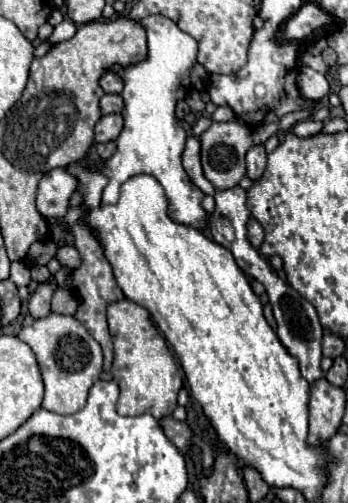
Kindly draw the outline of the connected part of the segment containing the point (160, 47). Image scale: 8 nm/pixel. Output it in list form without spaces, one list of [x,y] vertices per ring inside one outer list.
[[[146,16],[138,20],[138,24],[146,30],[148,38],[146,58],[128,66],[110,66],[110,70],[124,80],[124,90],[120,94],[124,100],[124,128],[116,138],[114,156],[106,162],[102,170],[110,178],[102,194],[102,204],[114,204],[118,200],[120,184],[124,184],[130,176],[150,174],[166,190],[166,196],[170,200],[168,212],[172,214],[172,218],[202,230],[206,226],[206,212],[200,206],[204,194],[196,186],[192,186],[192,182],[188,182],[188,176],[184,174],[180,158],[186,142],[186,130],[182,128],[182,122],[176,118],[174,112],[178,98],[186,96],[190,88],[190,74],[196,64],[198,44],[190,34],[180,30],[176,22],[166,16]]]

